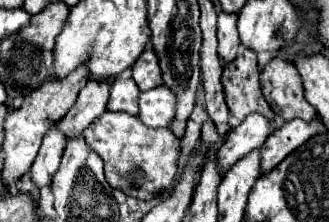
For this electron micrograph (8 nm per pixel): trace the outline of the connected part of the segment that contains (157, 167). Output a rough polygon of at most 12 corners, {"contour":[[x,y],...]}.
{"contour":[[128,113],[84,131],[112,189],[150,201],[174,183],[180,141]]}

